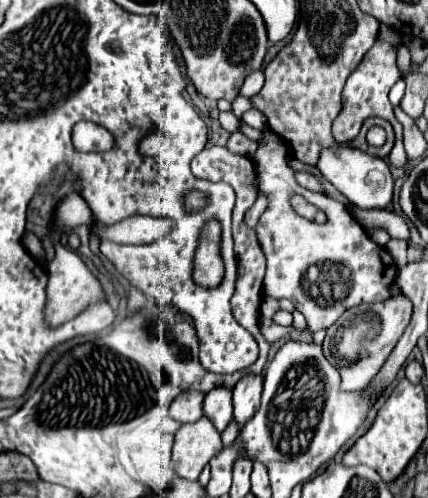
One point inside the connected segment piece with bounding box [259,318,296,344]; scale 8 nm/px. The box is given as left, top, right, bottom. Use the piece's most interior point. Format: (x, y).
(271, 331)

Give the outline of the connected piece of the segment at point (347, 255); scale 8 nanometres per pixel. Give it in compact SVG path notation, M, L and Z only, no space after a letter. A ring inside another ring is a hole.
M264 130L264 140L268 142L264 142L264 146L260 146L260 150L254 154L258 188L270 200L268 210L256 224L256 234L266 254L264 292L276 300L294 300L312 332L330 328L348 308L364 302L388 300L392 296L390 288L398 272L390 252L378 246L366 234L366 230L358 226L356 218L350 216L346 206L324 194L310 192L296 182L292 168L286 164L286 148L280 142L280 136ZM292 194L300 194L310 204L320 206L320 210L324 210L328 216L326 224L314 224L298 216L290 206Z

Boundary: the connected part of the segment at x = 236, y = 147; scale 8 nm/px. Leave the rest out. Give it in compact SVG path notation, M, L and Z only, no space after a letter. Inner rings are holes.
M236 132L228 140L228 148L232 152L236 152L236 154L248 154L248 156L252 156L258 150L258 144L254 140L250 140L248 136L244 136L242 132Z

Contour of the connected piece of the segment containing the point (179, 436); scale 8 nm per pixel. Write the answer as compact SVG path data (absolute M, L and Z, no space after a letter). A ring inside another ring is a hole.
M200 418L194 424L182 424L176 432L172 448L172 464L178 476L186 480L198 480L202 468L222 450L220 432L208 418Z

